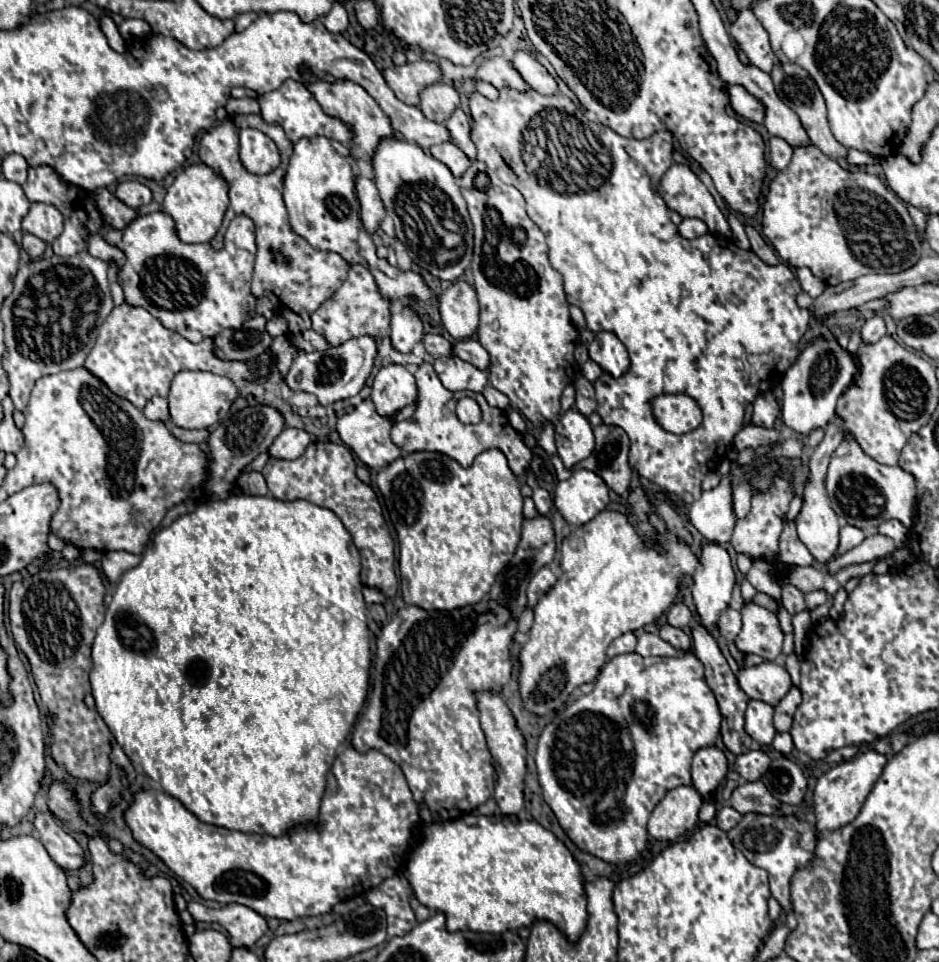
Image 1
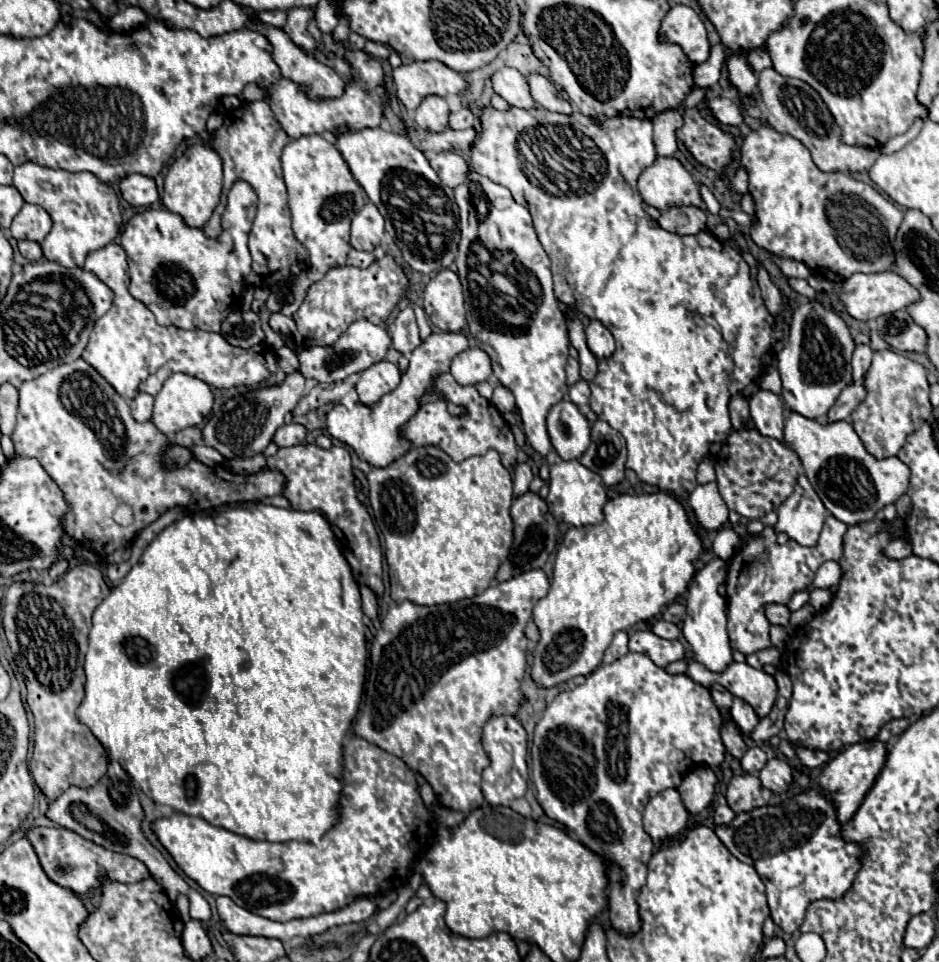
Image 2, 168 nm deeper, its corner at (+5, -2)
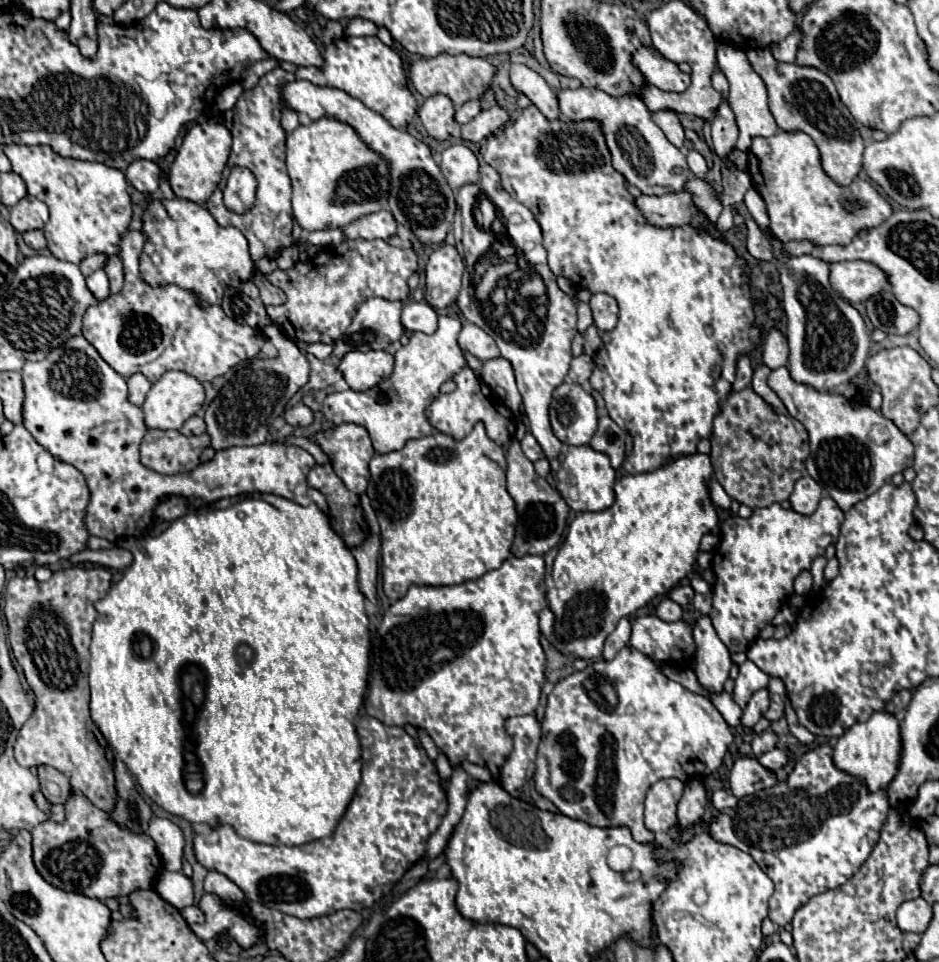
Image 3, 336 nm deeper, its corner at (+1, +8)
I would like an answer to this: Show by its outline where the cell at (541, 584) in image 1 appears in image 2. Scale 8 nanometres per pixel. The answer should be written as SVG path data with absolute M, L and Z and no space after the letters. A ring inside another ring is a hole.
M542 569L526 571L510 581L494 583L484 593L450 605L422 607L410 601L392 605L382 619L382 629L370 647L364 707L356 717L354 733L368 743L400 757L414 773L420 773L434 789L442 807L472 811L484 803L480 777L488 765L482 749L482 727L490 715L516 715L522 693L520 681L526 671L528 639L524 627L532 617L534 603L550 591Z

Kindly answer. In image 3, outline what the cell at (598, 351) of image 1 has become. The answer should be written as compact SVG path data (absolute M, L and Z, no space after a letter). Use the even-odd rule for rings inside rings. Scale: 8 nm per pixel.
M594 293L590 297L590 307L592 307L592 315L594 315L594 325L600 331L610 331L616 327L618 305L614 303L614 299L610 295Z

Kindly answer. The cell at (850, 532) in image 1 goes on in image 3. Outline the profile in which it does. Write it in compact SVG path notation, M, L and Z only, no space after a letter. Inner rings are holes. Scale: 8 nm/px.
M822 497L816 513L804 517L794 509L782 509L778 503L770 507L756 507L748 519L742 517L728 517L720 525L720 545L714 549L712 569L716 573L716 583L712 585L712 611L710 619L720 637L720 641L734 651L746 651L754 639L758 637L760 629L764 629L776 611L782 607L784 599L794 595L794 579L802 569L810 569L812 561L818 555L824 555L830 543L836 543L840 535L840 525L844 521L842 509L836 505L832 497Z

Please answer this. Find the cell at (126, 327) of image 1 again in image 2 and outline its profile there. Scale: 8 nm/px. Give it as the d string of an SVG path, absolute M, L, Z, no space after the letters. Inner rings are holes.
M110 243L100 251L92 251L84 267L96 273L114 291L114 303L110 311L96 321L82 359L90 363L120 397L130 401L138 393L156 395L162 389L162 383L178 371L198 377L216 389L258 385L276 371L276 357L272 353L270 359L266 359L264 353L232 347L220 333L160 327L152 311L128 293L128 261L124 249L118 243Z

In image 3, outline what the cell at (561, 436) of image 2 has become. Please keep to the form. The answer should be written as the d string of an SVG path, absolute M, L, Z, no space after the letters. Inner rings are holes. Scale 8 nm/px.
M574 381L556 387L550 403L554 435L566 445L586 445L598 427L596 401Z

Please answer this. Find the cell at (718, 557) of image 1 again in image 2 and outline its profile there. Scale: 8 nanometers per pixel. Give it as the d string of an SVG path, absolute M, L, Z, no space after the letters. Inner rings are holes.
M714 559L700 569L690 587L688 587L688 599L686 599L686 619L682 623L682 633L690 647L696 653L696 661L708 667L710 671L724 671L726 665L732 663L732 649L728 643L728 633L726 633L726 599L720 597L718 587L724 585L726 579L726 563L722 559Z

